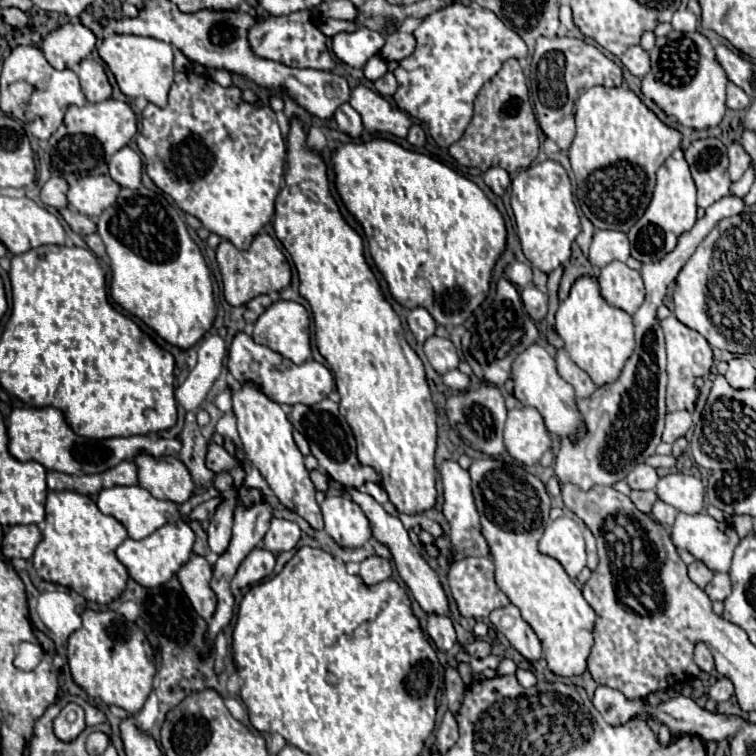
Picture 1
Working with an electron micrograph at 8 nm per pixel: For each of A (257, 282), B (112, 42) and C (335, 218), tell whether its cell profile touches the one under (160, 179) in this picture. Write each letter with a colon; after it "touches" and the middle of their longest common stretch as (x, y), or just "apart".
A: touches (241, 249)
B: touches (167, 96)
C: touches (283, 179)

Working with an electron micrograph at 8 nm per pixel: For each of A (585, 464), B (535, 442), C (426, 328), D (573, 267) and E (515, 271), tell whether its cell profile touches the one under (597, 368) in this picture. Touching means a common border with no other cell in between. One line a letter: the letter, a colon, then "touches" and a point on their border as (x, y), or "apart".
A: touches (629, 356)
B: apart
C: apart
D: touches (574, 283)
E: apart

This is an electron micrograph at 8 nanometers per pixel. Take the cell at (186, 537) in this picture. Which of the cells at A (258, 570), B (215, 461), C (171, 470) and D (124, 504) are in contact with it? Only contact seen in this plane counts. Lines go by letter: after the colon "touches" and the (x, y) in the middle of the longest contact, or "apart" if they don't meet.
A: apart
B: apart
C: apart
D: touches (155, 530)

